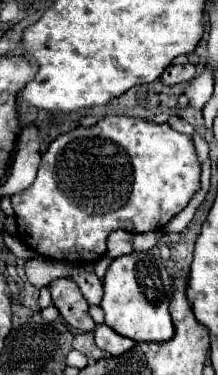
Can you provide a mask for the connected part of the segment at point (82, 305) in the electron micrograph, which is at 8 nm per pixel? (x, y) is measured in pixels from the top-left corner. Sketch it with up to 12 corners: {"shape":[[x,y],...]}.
{"shape":[[71,278],[49,284],[53,305],[69,326],[91,332],[89,304]]}

